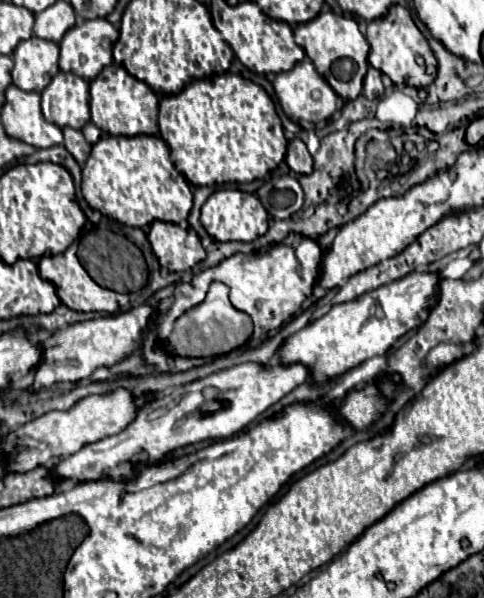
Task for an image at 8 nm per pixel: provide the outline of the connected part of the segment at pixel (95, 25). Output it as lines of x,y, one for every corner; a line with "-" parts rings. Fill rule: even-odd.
106,18
84,20
82,24
70,28
58,44
60,46
60,70
72,72
86,80
94,80
104,66
112,64
112,46
116,40
118,40
118,30

